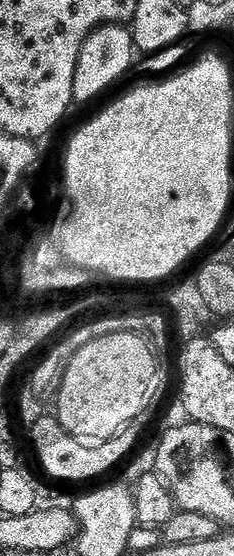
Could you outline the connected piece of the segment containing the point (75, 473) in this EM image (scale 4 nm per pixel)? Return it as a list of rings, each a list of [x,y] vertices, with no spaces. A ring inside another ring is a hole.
[[[47,413],[39,417],[29,428],[29,439],[33,442],[33,451],[41,462],[41,467],[53,479],[61,483],[85,483],[88,479],[97,479],[105,475],[133,447],[129,433],[122,434],[116,441],[101,441],[96,445],[71,437],[67,429],[59,422],[56,414]]]

